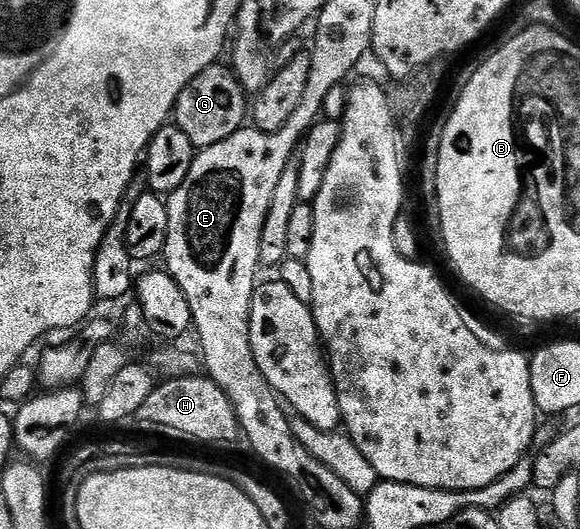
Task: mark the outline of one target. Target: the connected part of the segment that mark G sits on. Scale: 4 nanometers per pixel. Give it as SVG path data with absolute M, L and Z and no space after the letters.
M222 63L209 65L204 71L200 71L200 75L196 75L196 79L192 79L192 83L188 83L188 87L184 87L184 91L180 91L178 101L174 104L174 112L172 114L173 124L180 127L180 131L184 131L184 135L188 135L188 139L192 139L195 150L207 149L216 143L224 143L224 139L228 139L228 135L232 135L235 131L243 128L248 121L248 94L234 76L233 68L222 66Z

